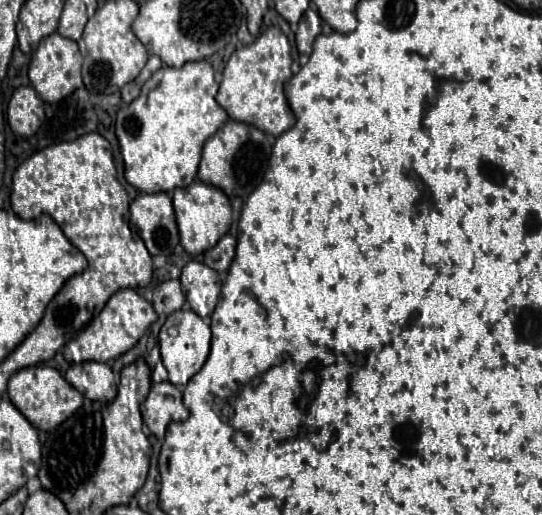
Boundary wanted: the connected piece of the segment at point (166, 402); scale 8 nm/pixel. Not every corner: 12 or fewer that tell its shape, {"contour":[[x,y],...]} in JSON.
{"contour":[[154,383],[142,419],[158,439],[168,423],[188,419],[180,389]]}

